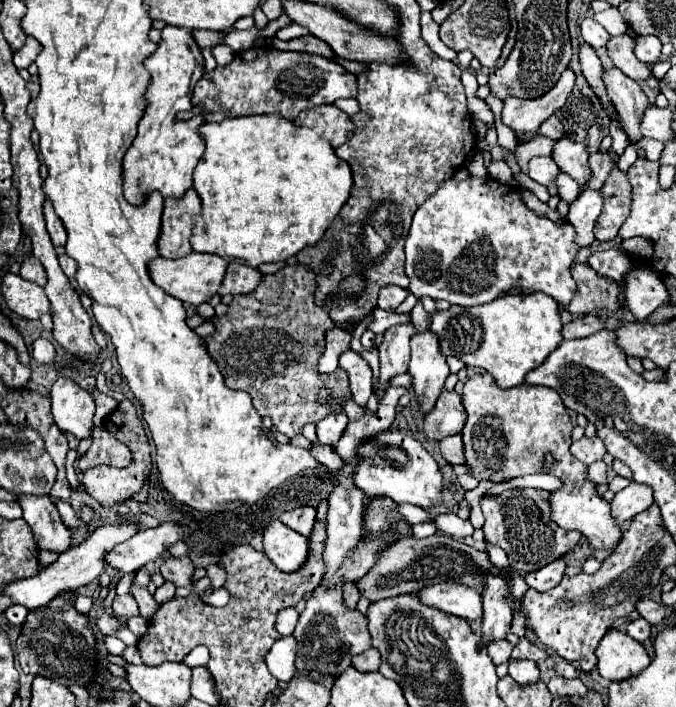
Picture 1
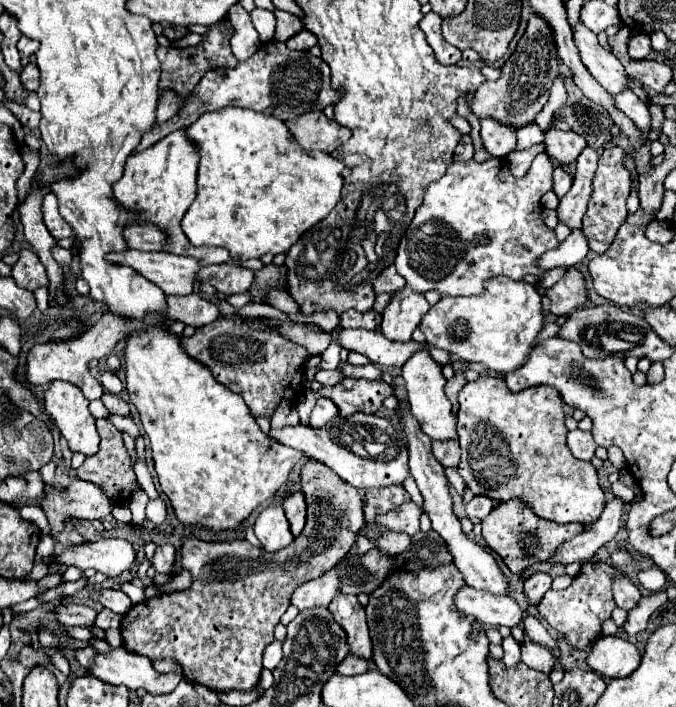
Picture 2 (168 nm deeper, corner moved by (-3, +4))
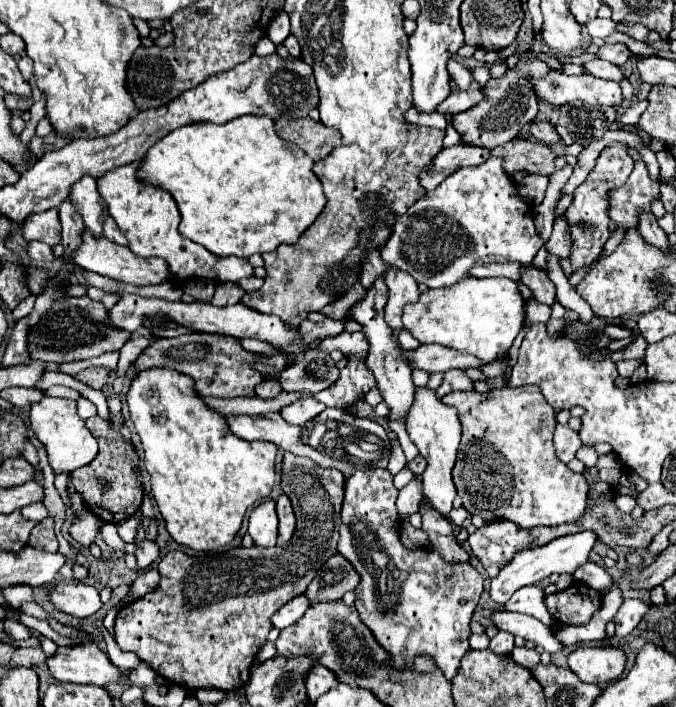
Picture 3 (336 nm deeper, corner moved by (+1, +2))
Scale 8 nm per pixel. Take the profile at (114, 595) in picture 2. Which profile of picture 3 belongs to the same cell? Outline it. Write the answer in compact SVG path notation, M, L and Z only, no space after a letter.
M58 584L52 592L50 592L52 602L68 612L74 614L78 618L86 618L96 614L102 608L102 600L100 600L100 592L94 586L88 584Z

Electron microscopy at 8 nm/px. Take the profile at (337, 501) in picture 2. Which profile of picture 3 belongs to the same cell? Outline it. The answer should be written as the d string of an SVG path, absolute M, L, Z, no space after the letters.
M284 452L284 462L282 462L282 490L284 494L292 500L292 508L294 508L294 514L296 514L296 532L292 536L292 540L284 546L274 546L274 548L258 548L258 546L252 546L252 548L244 548L244 546L238 546L238 548L230 548L226 552L218 552L218 554L206 554L206 556L188 556L186 552L182 550L174 550L174 552L168 552L162 562L158 564L158 570L160 570L160 586L158 590L146 594L144 598L138 598L126 606L120 608L118 616L116 616L116 632L114 632L114 638L118 642L118 648L120 650L128 650L128 652L136 652L152 670L156 670L158 676L166 678L168 682L174 682L186 690L200 690L200 688L216 688L216 690L238 690L238 688L244 688L248 678L250 678L250 670L252 670L252 664L260 652L260 648L266 644L266 638L272 630L272 614L282 608L288 600L296 598L298 594L304 594L308 584L312 582L312 578L316 576L316 572L322 568L322 564L330 558L330 556L336 556L338 550L338 542L340 542L340 524L342 524L342 518L340 518L340 510L342 510L342 498L344 498L344 474L340 470L322 470L316 466L316 462L312 462L310 458L304 458L304 456L294 456L290 452Z

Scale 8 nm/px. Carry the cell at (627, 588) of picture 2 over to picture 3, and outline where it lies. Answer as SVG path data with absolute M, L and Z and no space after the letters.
M588 562L586 566L578 568L576 574L574 574L574 580L586 582L594 590L612 590L614 584L616 584L616 580L608 574L608 570L594 564L594 562Z

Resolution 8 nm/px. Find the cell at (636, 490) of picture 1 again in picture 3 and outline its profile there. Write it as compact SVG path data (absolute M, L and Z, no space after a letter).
M584 530L584 532L578 532L578 534L570 534L570 536L560 536L552 542L548 542L546 546L540 546L540 548L534 548L534 550L522 550L518 556L514 556L514 560L506 568L500 570L500 574L496 578L492 578L490 598L496 604L506 604L516 590L520 590L522 586L538 584L540 580L548 578L554 572L572 576L580 566L584 566L588 562L588 554L594 548L596 540L598 540L596 532Z

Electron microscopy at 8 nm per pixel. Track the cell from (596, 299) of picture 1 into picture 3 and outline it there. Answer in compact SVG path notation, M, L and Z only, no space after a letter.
M538 268L526 270L526 274L522 274L520 282L524 282L532 290L532 294L538 302L548 304L548 306L552 306L556 302L556 286L550 280L546 270L538 270Z

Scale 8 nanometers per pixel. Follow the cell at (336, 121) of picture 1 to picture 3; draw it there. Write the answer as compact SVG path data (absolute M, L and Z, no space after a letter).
M298 118L276 120L276 132L280 138L296 144L302 148L314 162L326 158L330 150L340 146L340 134L334 128L324 126L322 122L314 122L312 118Z

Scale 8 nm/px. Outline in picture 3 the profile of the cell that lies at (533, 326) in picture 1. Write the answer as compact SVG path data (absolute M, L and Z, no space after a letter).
M464 278L454 290L426 290L414 306L404 306L404 328L420 344L442 344L476 356L484 364L506 354L522 330L526 302L518 284L506 278Z

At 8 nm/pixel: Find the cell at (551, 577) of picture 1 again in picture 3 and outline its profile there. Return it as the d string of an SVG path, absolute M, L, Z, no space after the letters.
M526 586L518 590L516 594L512 594L512 598L504 604L504 610L534 616L546 626L554 624L554 618L548 614L544 606L544 590L540 586Z

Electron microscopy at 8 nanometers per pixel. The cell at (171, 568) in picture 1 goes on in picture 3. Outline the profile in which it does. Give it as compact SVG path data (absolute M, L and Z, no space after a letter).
M142 542L142 546L136 550L136 558L138 558L138 566L142 570L146 570L156 558L160 556L160 548L156 542Z

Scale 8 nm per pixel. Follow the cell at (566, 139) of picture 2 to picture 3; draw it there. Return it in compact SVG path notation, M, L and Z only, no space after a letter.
M536 120L536 122L532 122L530 134L532 134L538 142L546 142L548 146L554 146L554 144L560 142L560 136L558 136L556 128L554 128L550 122L546 122L546 120Z

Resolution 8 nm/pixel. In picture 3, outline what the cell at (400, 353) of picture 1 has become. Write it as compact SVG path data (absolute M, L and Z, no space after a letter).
M394 268L386 272L384 282L388 286L388 302L384 308L384 318L392 330L400 330L404 306L414 304L420 298L418 284L414 282L414 278L410 278L410 274L402 274L400 270Z

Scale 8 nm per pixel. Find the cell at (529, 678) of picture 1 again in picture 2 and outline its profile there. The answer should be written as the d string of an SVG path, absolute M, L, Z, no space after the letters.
M506 636L502 640L502 648L504 648L504 664L506 666L516 666L520 662L520 644L512 638L512 636Z

